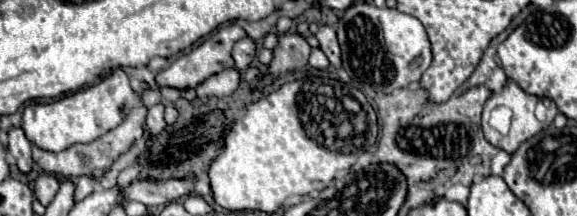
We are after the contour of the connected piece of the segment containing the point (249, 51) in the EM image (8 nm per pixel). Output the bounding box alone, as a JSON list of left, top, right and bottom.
[232,37,256,71]

